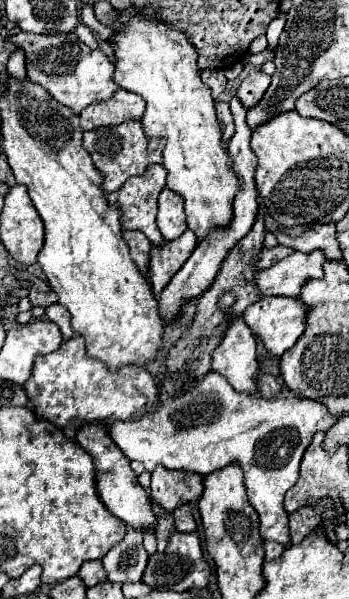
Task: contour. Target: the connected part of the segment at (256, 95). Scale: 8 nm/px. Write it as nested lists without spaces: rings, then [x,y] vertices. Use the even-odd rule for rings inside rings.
[[[261,70],[249,72],[235,94],[237,94],[239,102],[249,110],[263,98],[269,84],[271,84],[271,76],[267,76],[265,72],[261,72]]]

